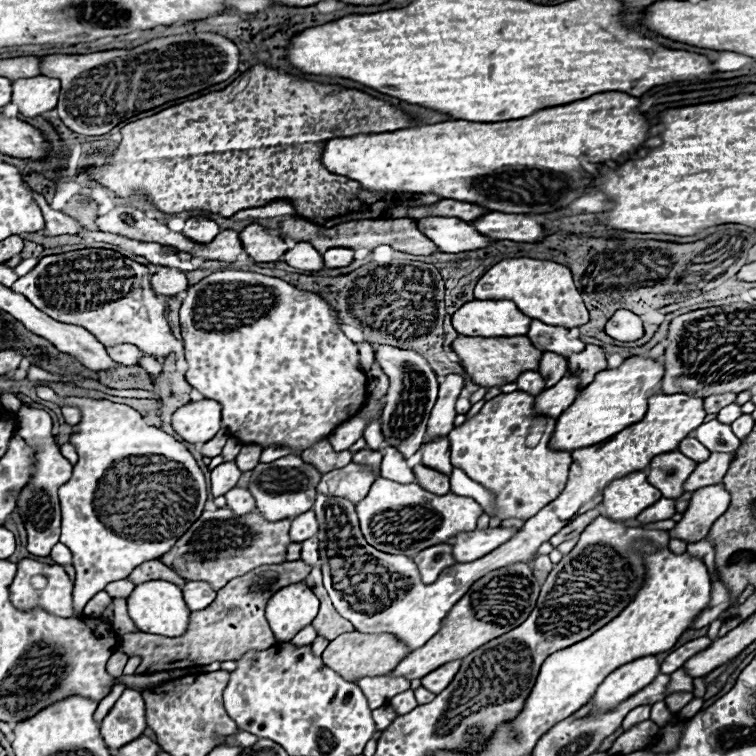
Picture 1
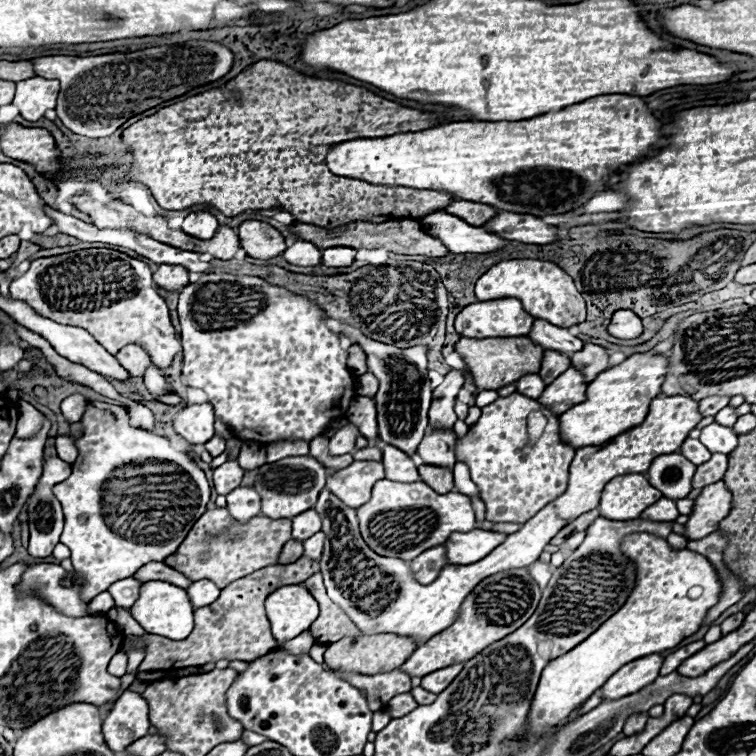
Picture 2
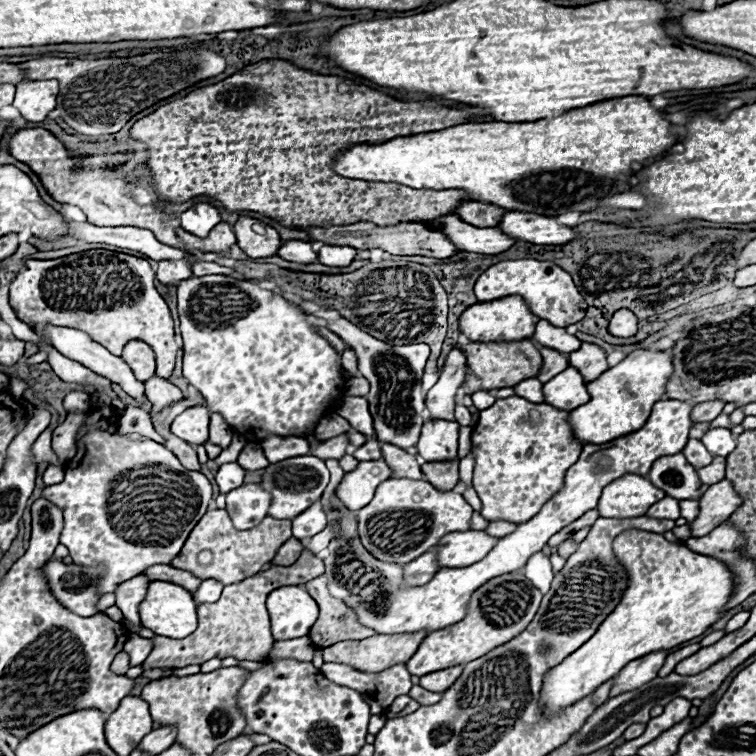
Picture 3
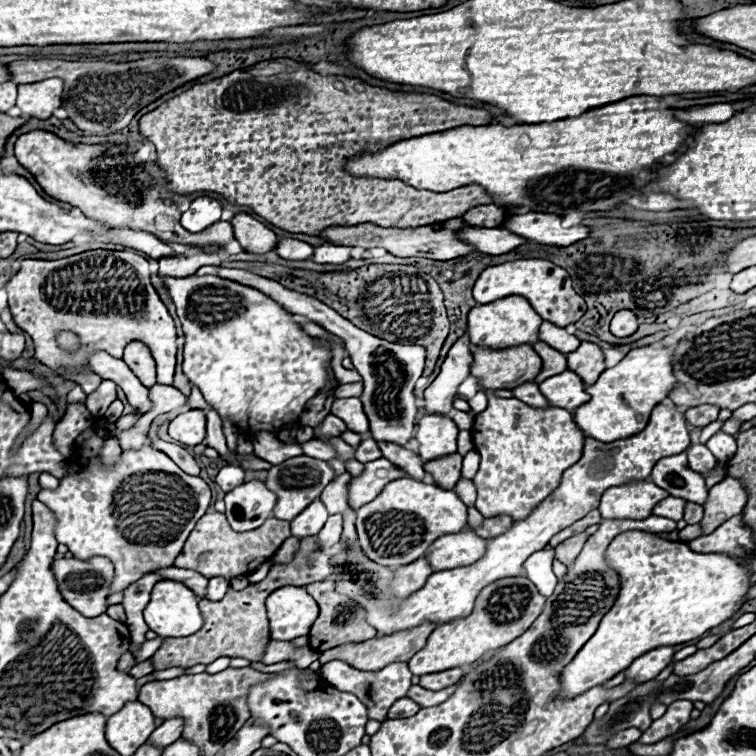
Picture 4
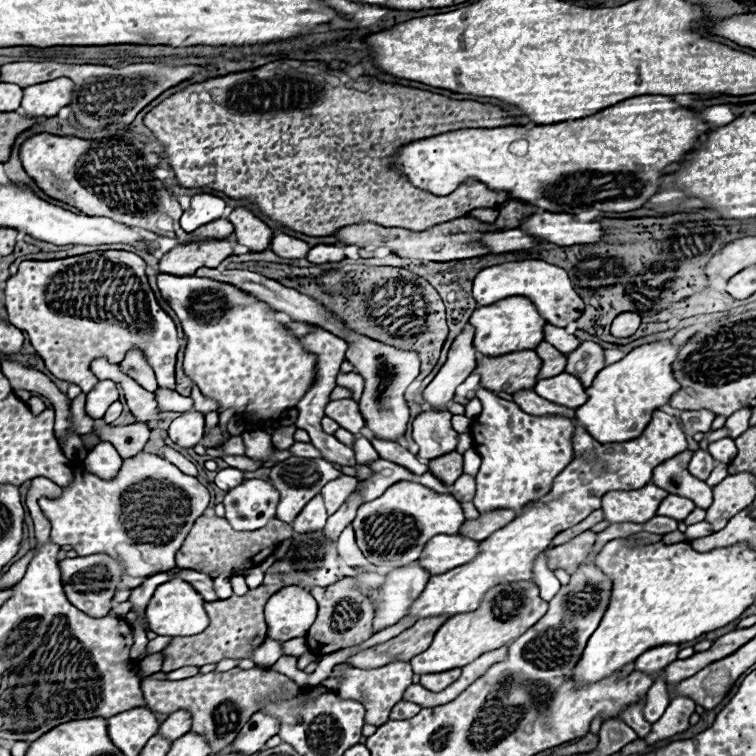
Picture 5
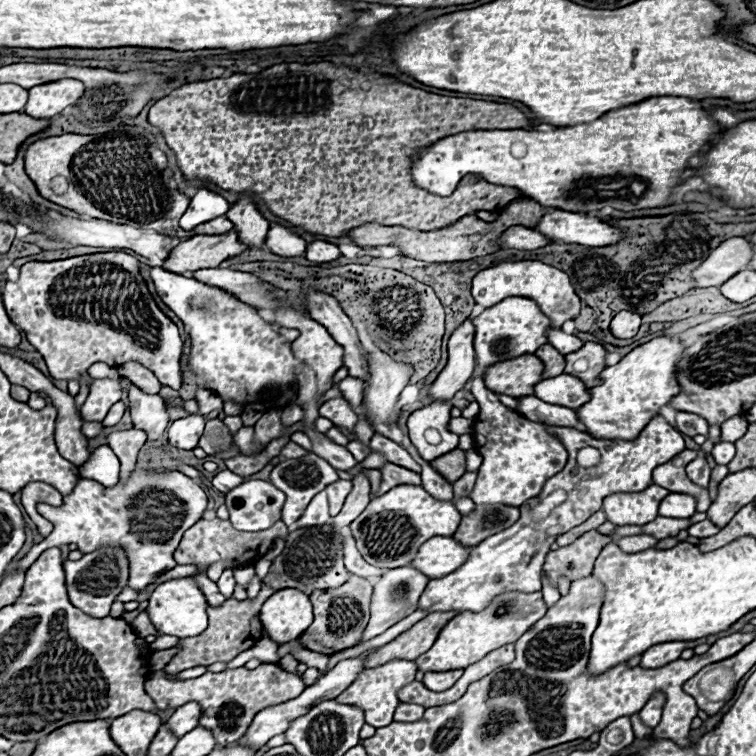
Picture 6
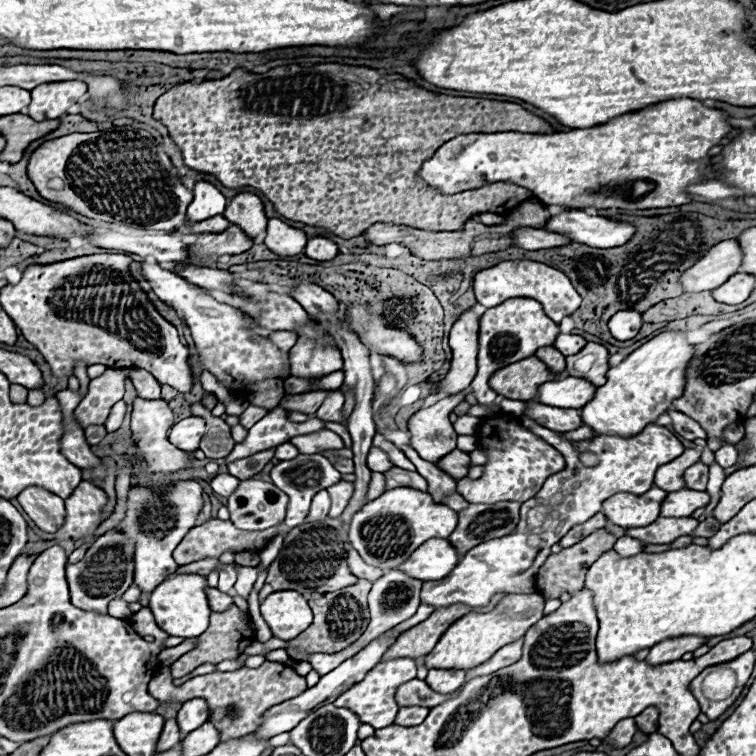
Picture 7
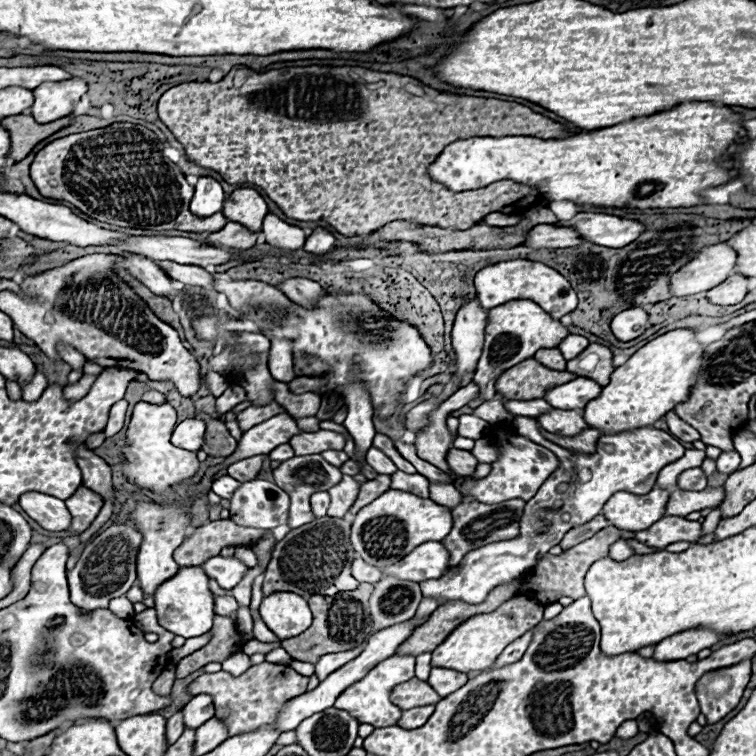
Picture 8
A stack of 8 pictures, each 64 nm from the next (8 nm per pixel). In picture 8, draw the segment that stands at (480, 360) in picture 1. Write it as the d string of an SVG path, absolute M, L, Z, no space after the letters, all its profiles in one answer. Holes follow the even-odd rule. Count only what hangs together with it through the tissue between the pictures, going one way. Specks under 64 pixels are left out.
M528 358L508 370L496 380L494 388L506 400L534 400L544 396L544 388L552 388L552 384L564 384L574 380L576 374L556 372L542 366L538 360Z

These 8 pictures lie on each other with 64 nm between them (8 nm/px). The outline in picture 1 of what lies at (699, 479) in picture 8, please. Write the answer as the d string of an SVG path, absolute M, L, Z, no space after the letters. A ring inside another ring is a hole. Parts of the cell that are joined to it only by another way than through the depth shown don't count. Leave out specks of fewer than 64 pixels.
M686 438L686 440L680 444L678 450L680 450L684 456L688 456L690 460L694 460L694 462L706 460L706 458L710 456L710 452L708 452L696 438Z

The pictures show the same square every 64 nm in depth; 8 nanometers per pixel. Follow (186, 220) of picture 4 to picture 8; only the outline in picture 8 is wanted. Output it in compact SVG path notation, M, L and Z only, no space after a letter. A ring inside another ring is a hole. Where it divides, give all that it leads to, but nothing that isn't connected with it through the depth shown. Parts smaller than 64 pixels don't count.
M202 176L194 186L194 198L190 204L190 212L198 218L212 216L216 212L222 212L224 200L226 196L224 196L222 186L214 178Z

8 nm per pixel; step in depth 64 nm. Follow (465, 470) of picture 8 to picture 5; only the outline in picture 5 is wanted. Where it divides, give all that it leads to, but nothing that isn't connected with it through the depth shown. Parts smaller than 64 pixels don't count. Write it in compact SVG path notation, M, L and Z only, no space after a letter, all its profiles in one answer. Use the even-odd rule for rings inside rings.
M450 452L428 462L428 470L446 486L452 486L462 476L462 454Z

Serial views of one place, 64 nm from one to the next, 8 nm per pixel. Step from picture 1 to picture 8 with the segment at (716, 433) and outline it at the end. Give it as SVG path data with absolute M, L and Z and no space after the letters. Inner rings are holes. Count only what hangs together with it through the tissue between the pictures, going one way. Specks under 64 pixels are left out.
M730 450L730 452L722 452L722 454L716 458L716 462L718 462L718 470L728 476L730 472L736 472L736 470L738 470L740 456L738 456L736 450Z

